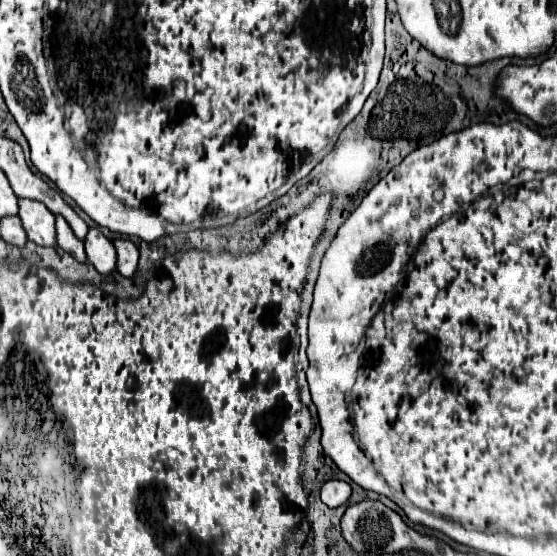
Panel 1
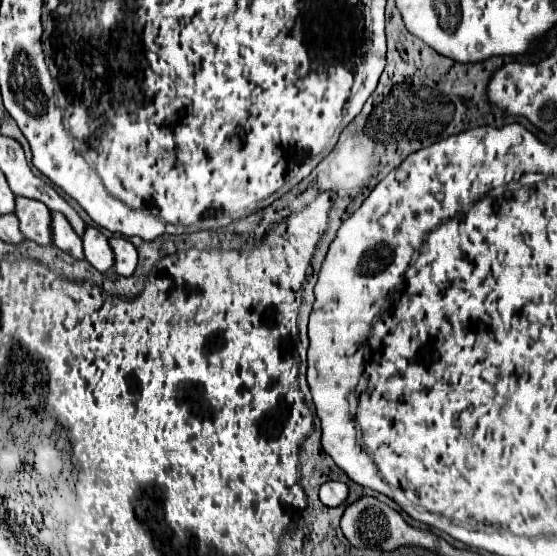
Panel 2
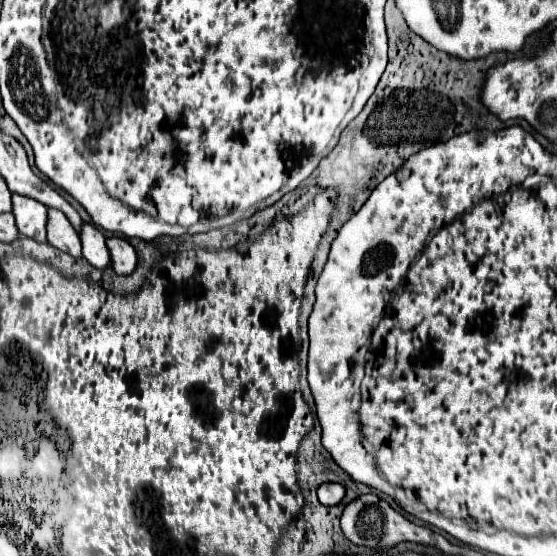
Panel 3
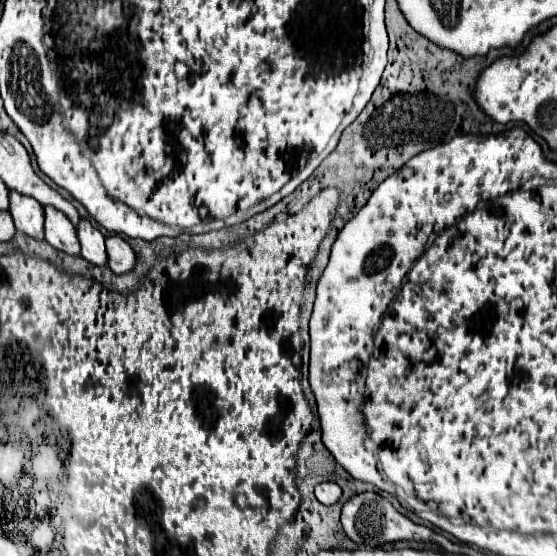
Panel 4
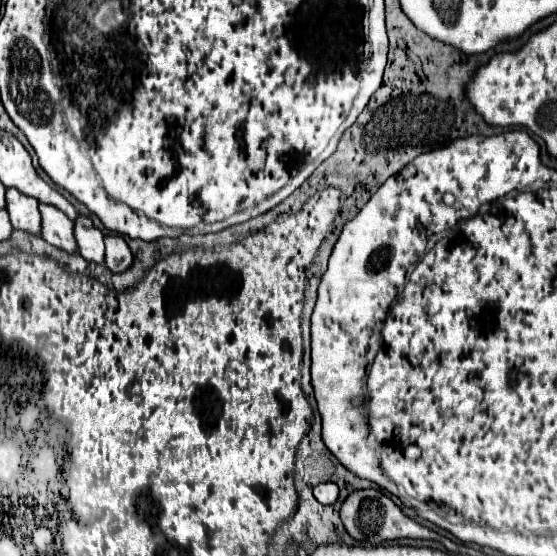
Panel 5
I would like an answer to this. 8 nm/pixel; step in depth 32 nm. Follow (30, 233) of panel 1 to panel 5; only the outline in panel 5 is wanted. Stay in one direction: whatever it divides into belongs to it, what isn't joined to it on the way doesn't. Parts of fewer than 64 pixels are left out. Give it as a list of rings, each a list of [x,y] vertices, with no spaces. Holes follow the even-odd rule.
[[[16,188],[6,190],[6,212],[10,214],[10,222],[16,230],[26,230],[32,234],[40,234],[40,212],[38,200],[16,192]]]

